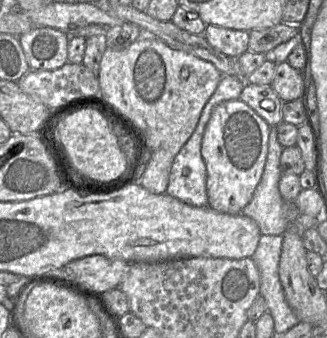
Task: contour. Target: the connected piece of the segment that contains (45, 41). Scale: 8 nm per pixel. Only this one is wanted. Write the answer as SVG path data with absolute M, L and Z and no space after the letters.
M36 26L18 40L30 70L55 70L68 62L70 37L58 29Z

